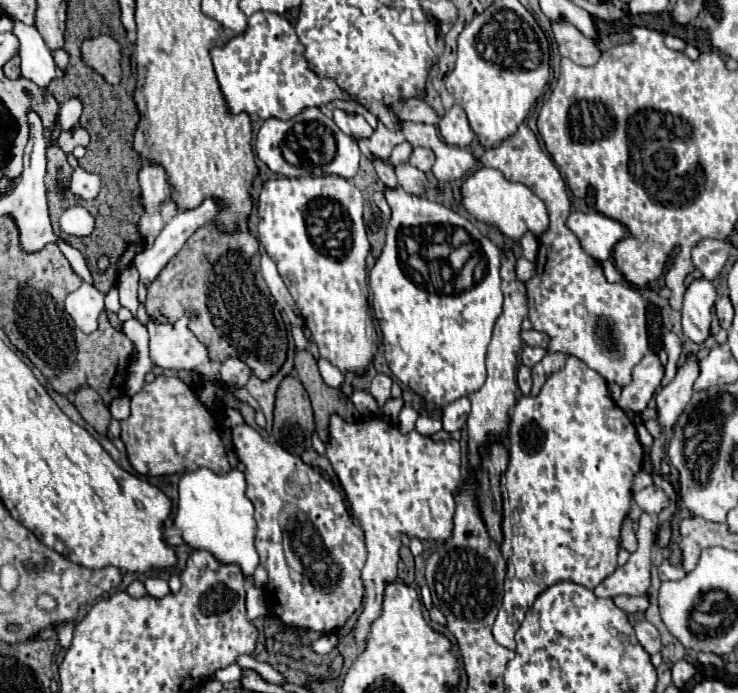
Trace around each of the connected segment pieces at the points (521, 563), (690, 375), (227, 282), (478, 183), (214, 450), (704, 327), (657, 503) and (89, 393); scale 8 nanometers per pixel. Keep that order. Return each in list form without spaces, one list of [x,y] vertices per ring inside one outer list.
[[[568,356],[566,366],[562,370],[554,372],[546,380],[546,384],[544,384],[544,388],[540,390],[538,396],[522,396],[516,402],[512,418],[510,418],[510,464],[508,464],[508,472],[506,472],[506,478],[504,478],[504,482],[506,482],[504,484],[506,486],[506,492],[504,492],[504,522],[502,522],[504,542],[502,542],[502,548],[500,548],[502,556],[508,562],[508,574],[506,574],[506,584],[504,584],[504,600],[502,600],[498,618],[496,618],[494,628],[492,628],[492,634],[494,634],[498,644],[502,644],[508,650],[516,648],[514,634],[516,634],[518,626],[522,624],[526,610],[534,604],[536,596],[540,594],[540,592],[528,592],[528,588],[550,588],[556,582],[568,580],[568,582],[574,582],[574,584],[580,584],[580,586],[586,586],[586,588],[592,590],[592,588],[596,588],[596,584],[600,584],[600,580],[604,580],[604,576],[614,572],[616,554],[618,554],[618,548],[620,548],[620,528],[622,528],[622,522],[624,522],[624,518],[628,516],[628,510],[630,510],[632,482],[634,482],[634,476],[642,470],[642,458],[644,458],[644,448],[642,448],[642,444],[636,436],[636,428],[634,428],[632,420],[624,414],[624,410],[620,410],[616,406],[616,402],[612,400],[610,390],[608,390],[608,382],[604,380],[604,376],[590,370],[584,362],[580,362],[574,356]]]
[[[690,352],[686,356],[684,364],[678,368],[676,378],[658,392],[658,396],[656,396],[658,420],[666,432],[676,424],[680,412],[684,410],[684,404],[688,404],[688,400],[692,398],[692,392],[694,392],[692,386],[694,386],[698,374],[700,374],[700,362],[698,362],[696,354]]]
[[[212,222],[198,228],[188,238],[184,248],[162,268],[158,278],[148,284],[146,312],[148,316],[160,322],[176,322],[186,312],[194,312],[196,318],[188,324],[188,328],[208,346],[210,358],[222,362],[228,356],[240,356],[252,368],[252,372],[262,380],[270,378],[286,358],[288,332],[282,314],[276,308],[276,300],[270,296],[270,290],[260,272],[258,240],[248,228],[224,232]]]
[[[480,166],[472,174],[468,174],[460,188],[462,206],[480,222],[496,228],[502,236],[508,240],[520,244],[522,236],[526,232],[532,232],[536,238],[540,238],[548,230],[548,212],[544,202],[522,182],[508,180],[500,170],[490,166]]]
[[[156,376],[154,382],[146,384],[144,390],[132,398],[132,412],[134,416],[130,420],[120,422],[120,438],[126,444],[128,460],[136,472],[144,476],[164,476],[198,470],[202,466],[216,474],[226,474],[230,470],[226,448],[218,434],[220,406],[208,408],[202,404],[196,388],[180,378]]]
[[[704,276],[692,280],[692,284],[686,288],[682,304],[682,328],[690,340],[700,344],[710,334],[710,310],[716,298],[718,294],[714,282]]]
[[[648,486],[648,488],[640,490],[640,492],[636,492],[634,500],[644,512],[648,512],[652,516],[656,516],[660,510],[664,510],[670,504],[666,492],[662,488],[658,488],[658,486]]]
[[[82,386],[78,392],[76,392],[76,398],[74,398],[74,404],[78,408],[78,412],[84,416],[84,420],[96,428],[96,432],[100,434],[106,434],[108,430],[108,422],[110,422],[110,410],[108,406],[102,402],[100,394],[90,388],[90,386]]]

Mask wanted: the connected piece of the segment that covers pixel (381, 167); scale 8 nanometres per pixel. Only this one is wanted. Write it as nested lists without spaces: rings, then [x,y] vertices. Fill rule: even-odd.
[[[370,154],[370,160],[372,160],[372,164],[374,164],[374,170],[376,170],[378,178],[380,178],[386,186],[394,188],[394,186],[398,184],[398,182],[396,182],[394,168],[392,168],[392,166],[388,166],[388,164],[384,164],[384,162],[382,162],[382,158],[380,158],[380,156],[376,156],[376,154]]]

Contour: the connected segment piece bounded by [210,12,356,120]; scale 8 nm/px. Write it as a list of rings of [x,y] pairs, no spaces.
[[[254,12],[248,18],[244,32],[230,38],[224,46],[210,50],[218,84],[226,102],[228,114],[258,114],[258,118],[290,120],[306,108],[322,108],[332,100],[354,102],[344,88],[332,78],[320,78],[304,60],[304,46],[300,44],[294,26],[280,14]]]

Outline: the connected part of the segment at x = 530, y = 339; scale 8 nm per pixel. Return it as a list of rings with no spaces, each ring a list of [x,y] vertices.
[[[522,330],[522,340],[524,340],[524,344],[528,344],[528,346],[542,346],[542,348],[546,348],[546,344],[548,344],[548,336],[544,336],[542,332],[536,332],[536,330]]]

